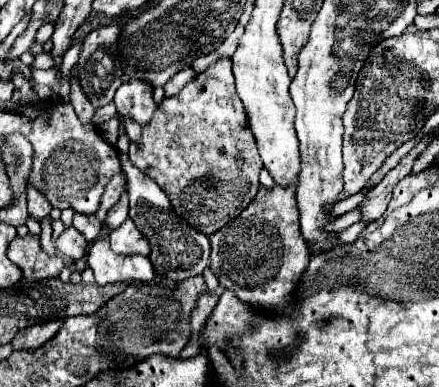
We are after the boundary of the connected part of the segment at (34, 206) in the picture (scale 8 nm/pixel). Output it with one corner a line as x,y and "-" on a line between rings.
34,186
28,188
28,212
30,216
34,216
36,220
42,220
44,216
48,216
52,210
50,202
46,200
46,196
40,190
34,190

